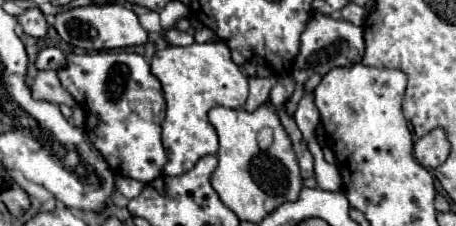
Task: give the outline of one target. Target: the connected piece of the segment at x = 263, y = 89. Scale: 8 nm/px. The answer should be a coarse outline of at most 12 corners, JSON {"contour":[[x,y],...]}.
{"contour":[[249,76],[245,110],[253,112],[269,98],[277,76]]}

